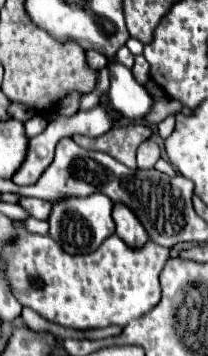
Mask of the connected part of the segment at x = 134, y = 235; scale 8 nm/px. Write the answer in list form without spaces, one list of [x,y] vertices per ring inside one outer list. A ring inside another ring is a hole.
[[[114,204],[114,222],[116,222],[116,234],[132,248],[144,246],[148,240],[148,232],[144,232],[144,226],[140,220],[136,220],[136,214],[126,204]]]

